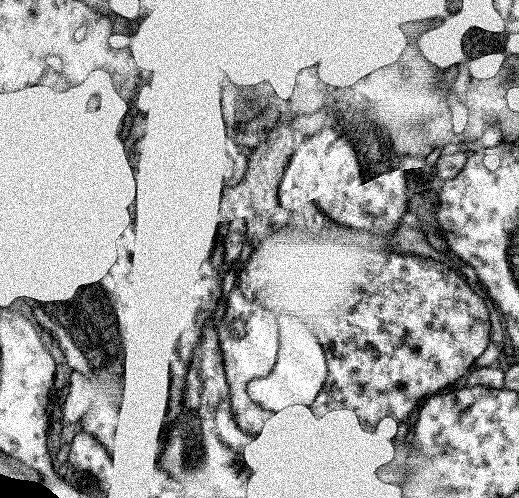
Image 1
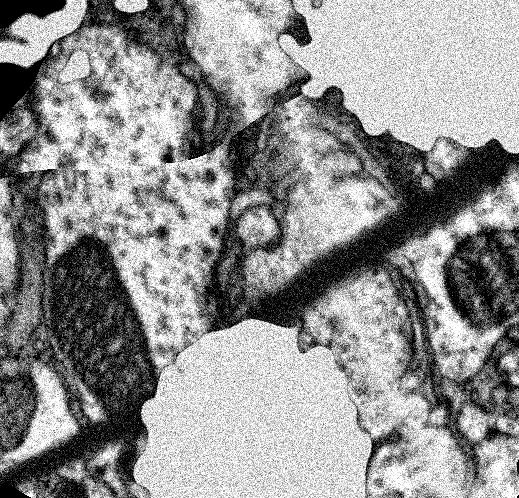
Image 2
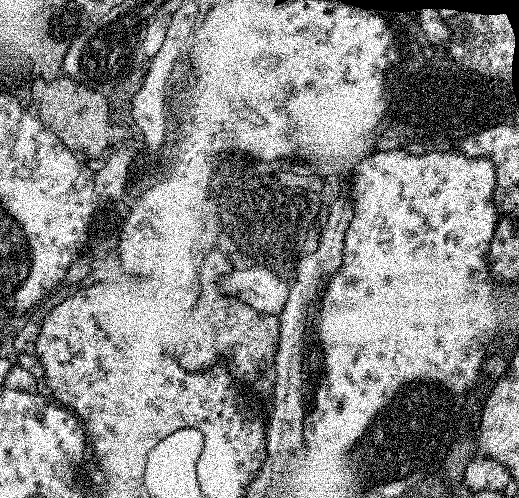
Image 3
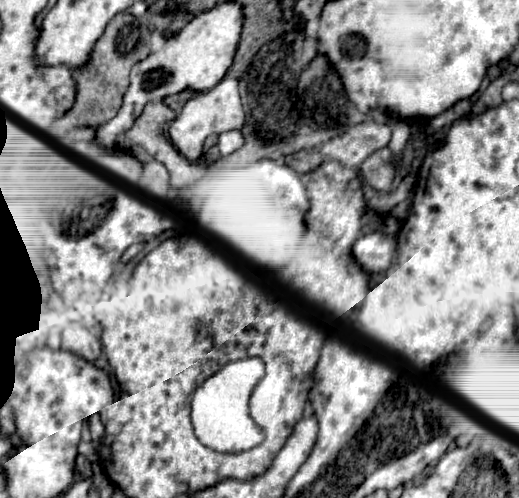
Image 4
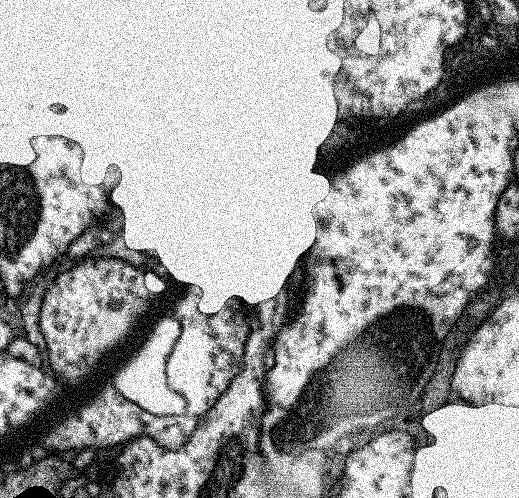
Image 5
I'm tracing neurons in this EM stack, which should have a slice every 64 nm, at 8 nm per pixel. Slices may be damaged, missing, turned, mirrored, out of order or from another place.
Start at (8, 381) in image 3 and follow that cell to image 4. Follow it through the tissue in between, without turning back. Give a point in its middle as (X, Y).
(79, 340)

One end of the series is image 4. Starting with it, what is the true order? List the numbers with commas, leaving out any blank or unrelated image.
4, 2, 1, 5, 3

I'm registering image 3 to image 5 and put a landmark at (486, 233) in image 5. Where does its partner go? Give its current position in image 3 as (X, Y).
(483, 280)

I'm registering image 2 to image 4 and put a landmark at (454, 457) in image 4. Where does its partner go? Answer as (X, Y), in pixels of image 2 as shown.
(54, 379)

